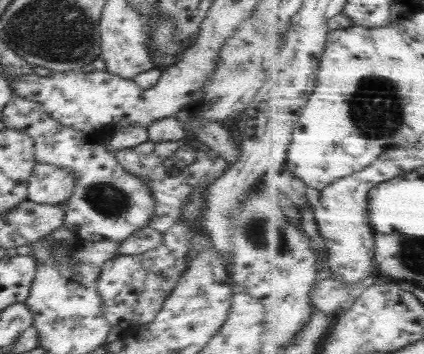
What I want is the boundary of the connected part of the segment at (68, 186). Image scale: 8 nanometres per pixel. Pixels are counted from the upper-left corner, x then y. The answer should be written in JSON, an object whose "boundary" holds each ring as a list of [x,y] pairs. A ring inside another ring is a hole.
{"boundary":[[[36,163],[29,178],[27,200],[52,205],[66,204],[74,193],[75,178],[55,164]]]}

